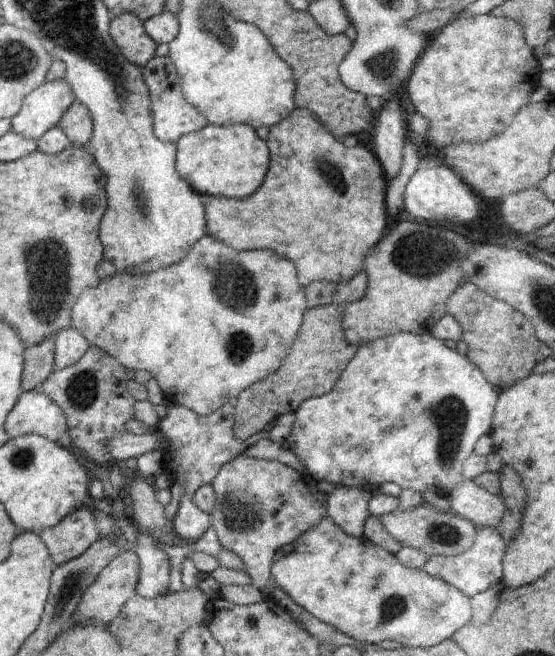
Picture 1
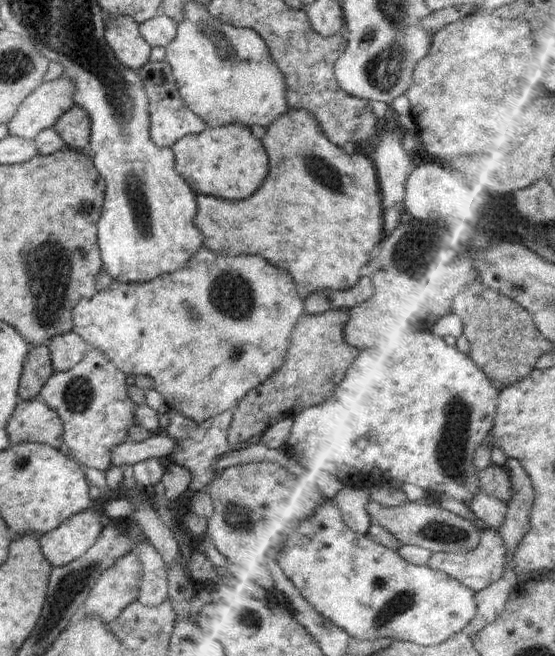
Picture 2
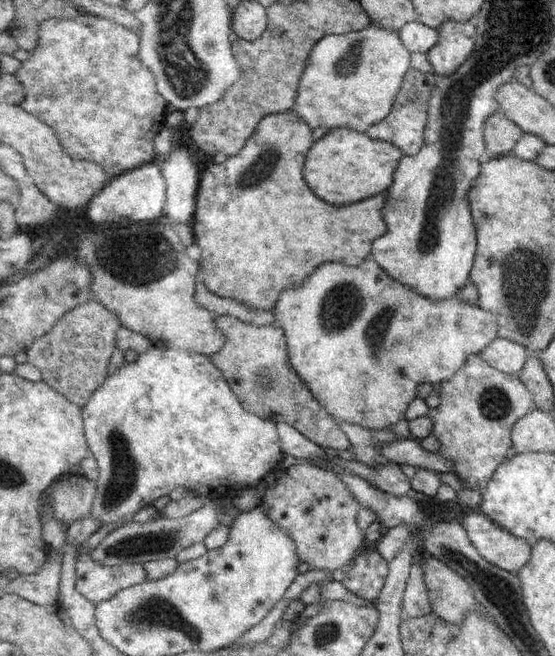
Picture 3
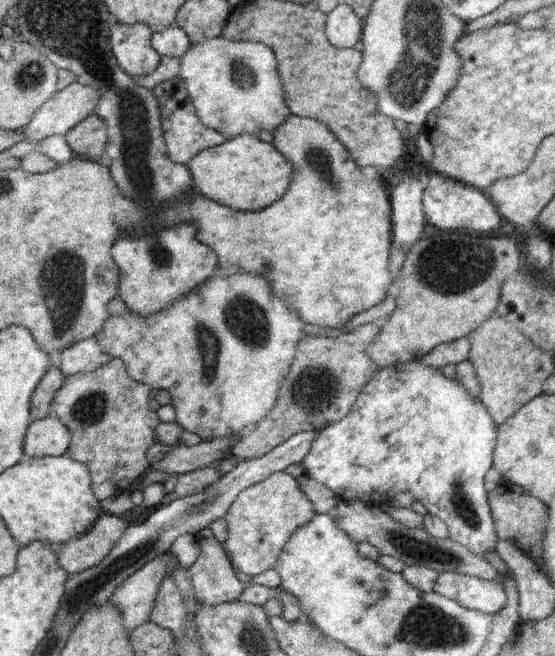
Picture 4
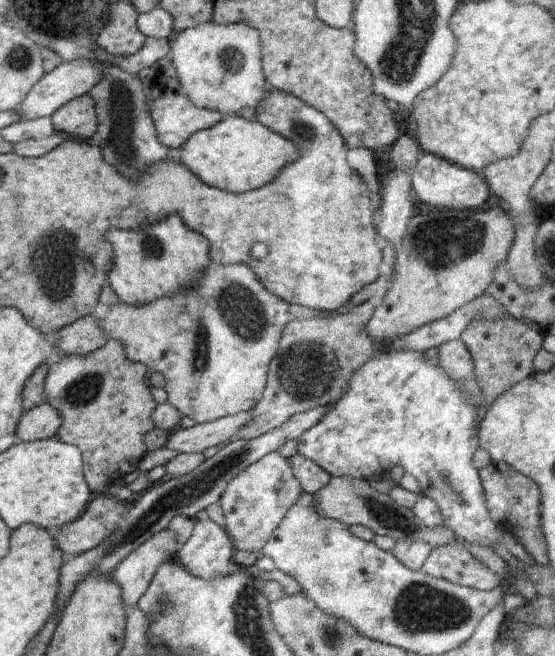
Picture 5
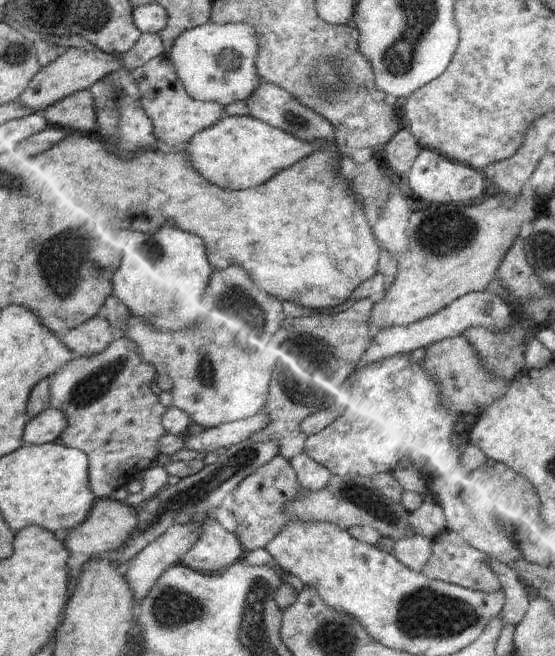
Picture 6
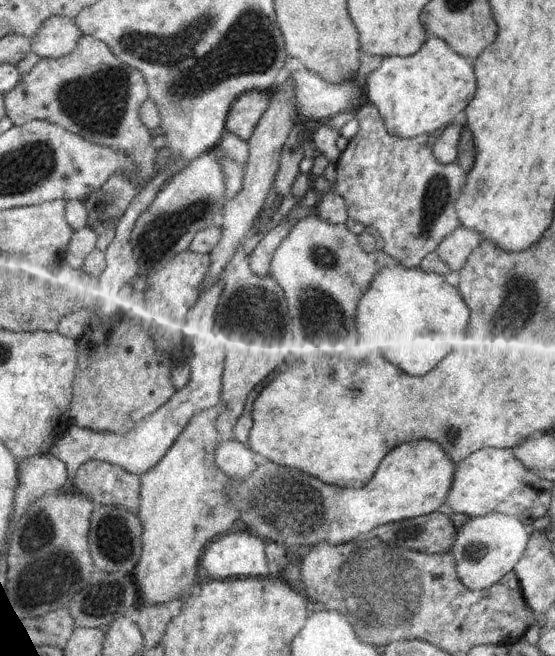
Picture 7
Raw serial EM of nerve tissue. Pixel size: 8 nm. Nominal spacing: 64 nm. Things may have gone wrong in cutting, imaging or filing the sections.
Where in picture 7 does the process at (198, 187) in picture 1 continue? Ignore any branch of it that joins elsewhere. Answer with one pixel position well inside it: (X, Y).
(282, 506)

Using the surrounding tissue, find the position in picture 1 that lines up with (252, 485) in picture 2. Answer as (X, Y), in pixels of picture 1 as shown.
(254, 481)

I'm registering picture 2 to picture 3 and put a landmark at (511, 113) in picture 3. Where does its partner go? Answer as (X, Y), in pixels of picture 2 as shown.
(63, 105)

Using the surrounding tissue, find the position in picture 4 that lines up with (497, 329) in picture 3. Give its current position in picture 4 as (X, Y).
(88, 334)

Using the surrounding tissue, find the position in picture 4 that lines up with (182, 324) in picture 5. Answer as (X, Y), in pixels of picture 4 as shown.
(192, 342)

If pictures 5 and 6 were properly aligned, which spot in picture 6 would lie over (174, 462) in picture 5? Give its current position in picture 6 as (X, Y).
(178, 465)

